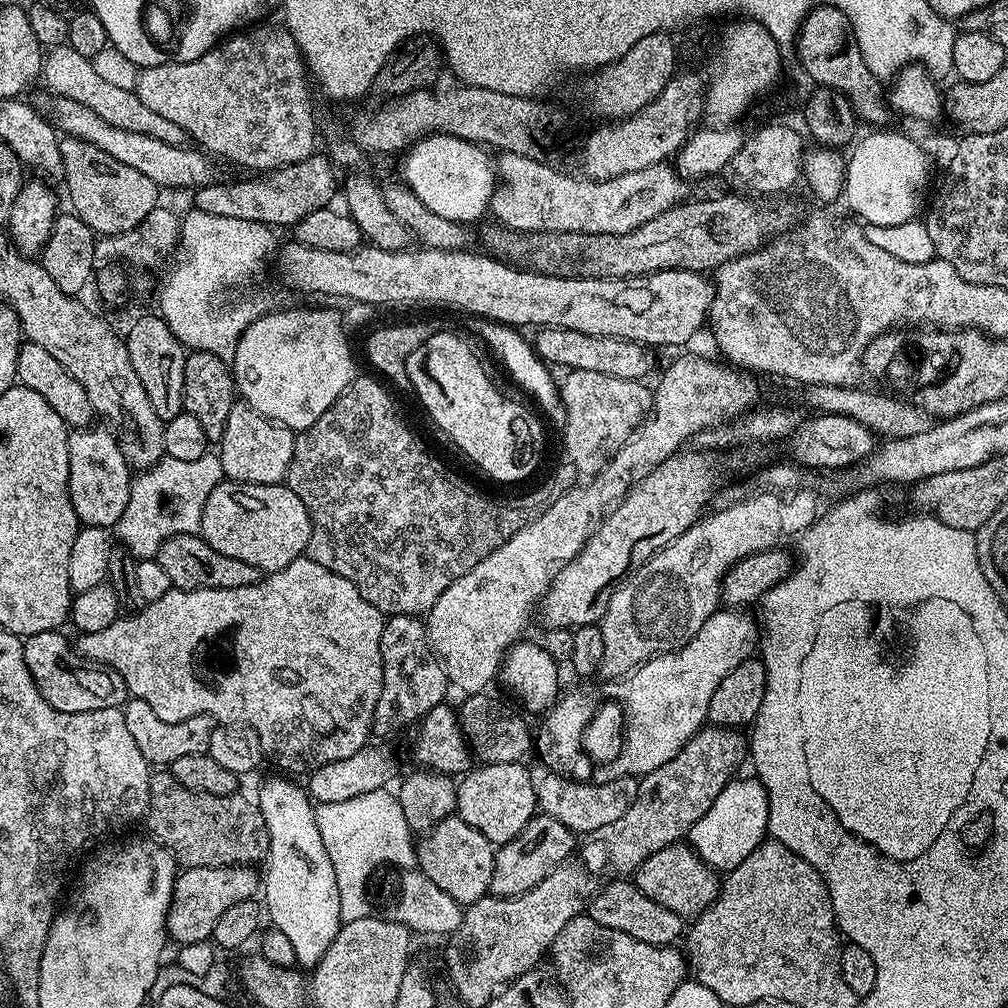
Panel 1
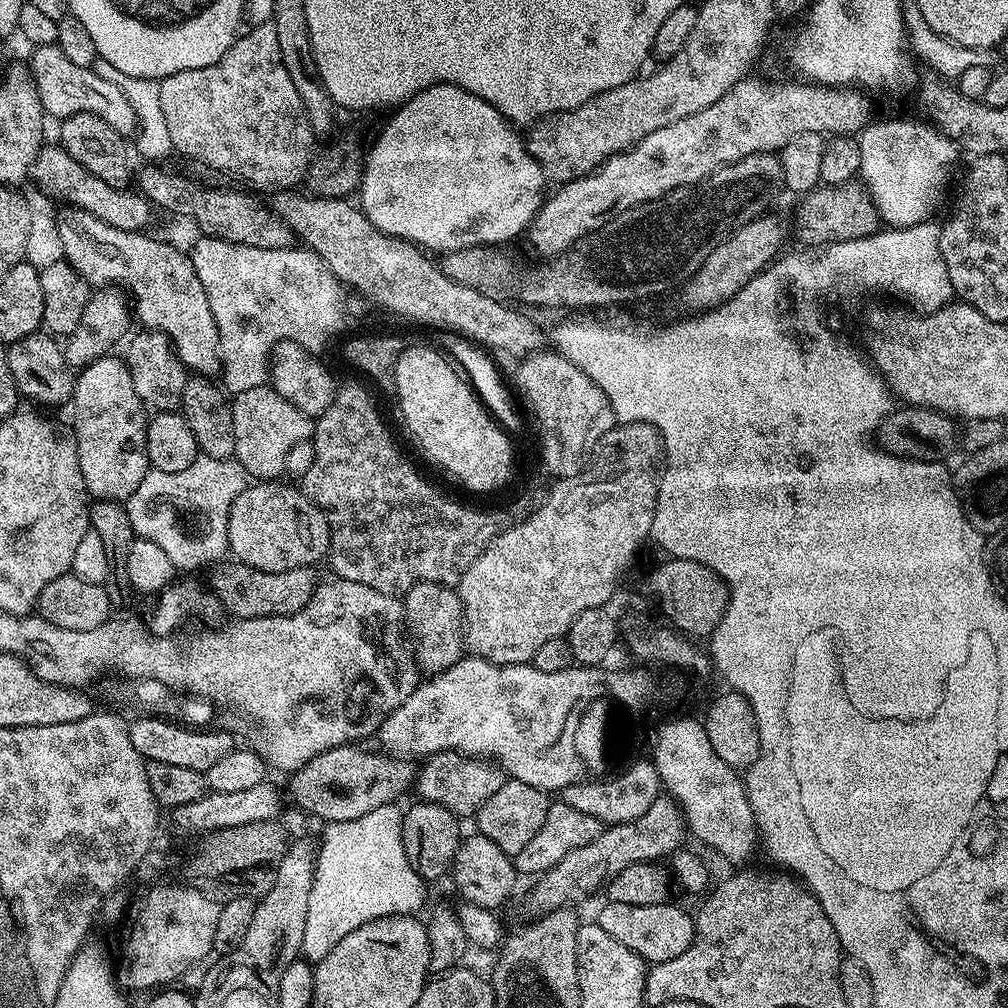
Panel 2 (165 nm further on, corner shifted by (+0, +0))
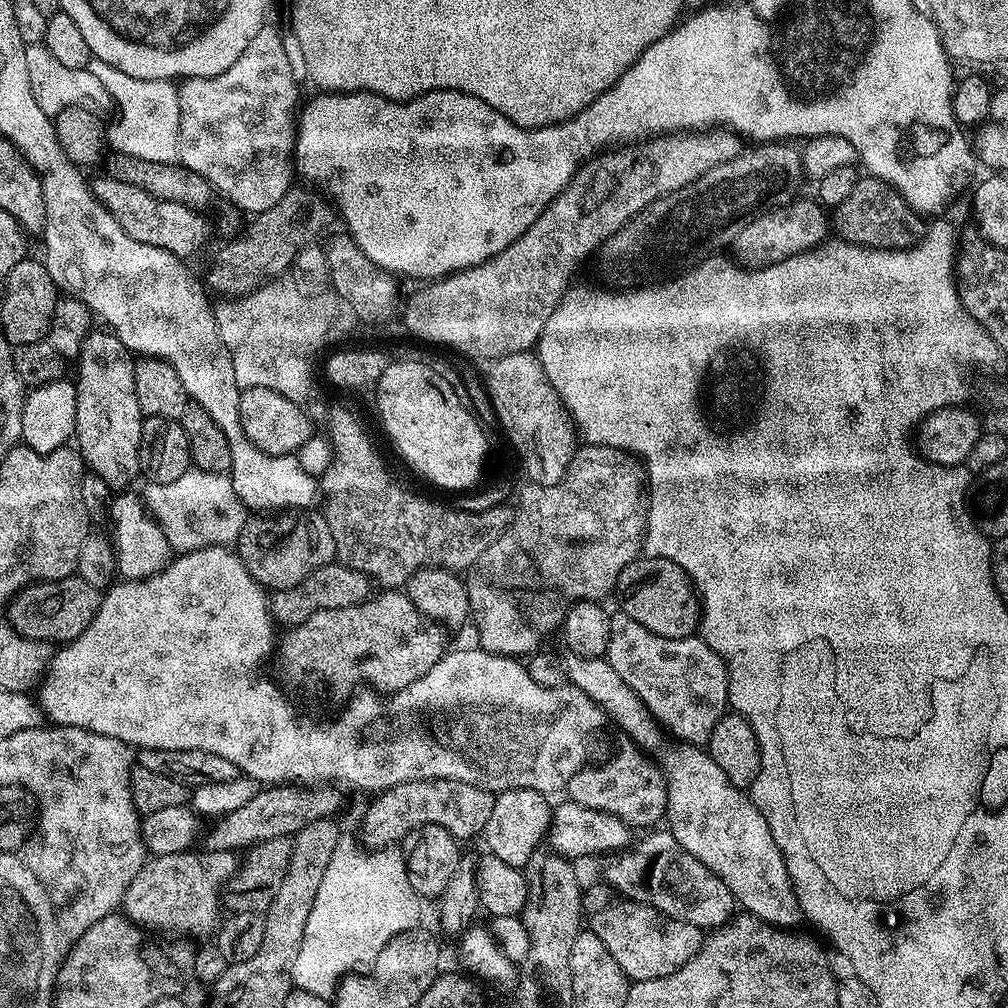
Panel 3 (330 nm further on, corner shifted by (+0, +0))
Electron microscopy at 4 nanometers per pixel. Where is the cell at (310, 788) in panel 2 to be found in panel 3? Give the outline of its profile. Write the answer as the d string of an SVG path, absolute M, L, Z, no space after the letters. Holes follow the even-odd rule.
M300 786L261 787L260 792L250 798L250 802L245 802L238 810L230 810L230 814L211 821L212 829L202 836L203 851L240 854L270 838L295 837L296 833L303 830L304 825L333 815L332 811L339 806L340 800L332 792L335 791L305 790Z

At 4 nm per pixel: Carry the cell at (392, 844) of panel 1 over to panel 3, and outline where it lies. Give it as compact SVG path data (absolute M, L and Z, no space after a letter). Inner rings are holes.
M341 838L338 842L338 846L334 850L334 858L330 858L330 866L326 866L326 874L322 874L322 882L318 886L318 898L314 898L314 910L310 910L310 918L306 918L306 934L302 934L302 946L298 950L298 958L294 958L294 970L292 971L293 985L301 992L309 992L329 998L335 997L341 980L349 974L359 973L361 970L374 965L378 956L382 954L382 950L395 936L403 932L410 932L421 923L420 904L422 904L422 897L414 890L414 886L410 886L405 853L396 846L381 850L365 850L355 839L352 840Z

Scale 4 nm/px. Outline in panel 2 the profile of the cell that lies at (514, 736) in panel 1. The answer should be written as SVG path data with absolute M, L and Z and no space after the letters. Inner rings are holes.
M433 752L419 765L414 781L414 792L421 801L440 804L449 808L458 818L475 817L486 798L491 798L510 778L496 762L478 756L466 756L462 752Z

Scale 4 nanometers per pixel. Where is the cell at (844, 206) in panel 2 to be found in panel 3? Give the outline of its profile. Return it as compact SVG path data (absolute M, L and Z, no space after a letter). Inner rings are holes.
M871 174L857 179L854 194L846 198L834 212L834 228L839 239L849 240L867 248L895 248L907 250L920 244L930 229L929 221L908 204L906 198L887 180L879 180Z

